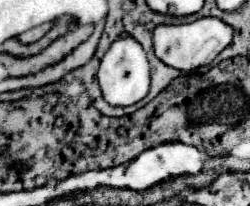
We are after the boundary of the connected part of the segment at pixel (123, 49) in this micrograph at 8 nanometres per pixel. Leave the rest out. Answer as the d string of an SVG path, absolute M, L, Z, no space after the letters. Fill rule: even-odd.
M128 35L116 39L112 47L106 51L106 55L102 57L102 63L98 69L98 81L100 81L102 95L110 105L126 107L144 99L150 89L150 65L142 45Z

